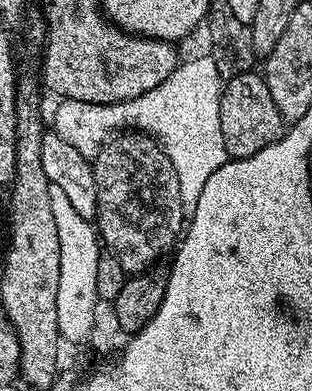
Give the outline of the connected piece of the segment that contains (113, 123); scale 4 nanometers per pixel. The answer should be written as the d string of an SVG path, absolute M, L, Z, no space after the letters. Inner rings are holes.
M204 53L185 63L184 60L177 62L174 73L170 73L162 85L150 89L150 93L142 93L142 97L121 103L60 99L52 115L52 123L50 119L50 127L58 133L58 137L74 145L74 149L78 149L78 153L82 153L82 157L89 161L96 158L110 137L125 129L151 135L170 157L178 173L184 206L191 209L196 206L198 193L202 193L202 185L210 181L210 173L214 173L230 158L222 141L220 120L220 98L224 84L225 80L220 78L218 65L214 65L211 54Z

